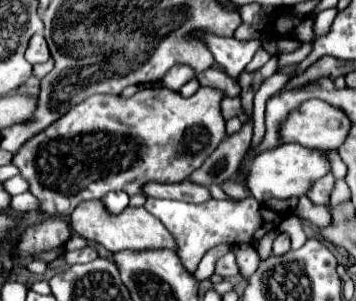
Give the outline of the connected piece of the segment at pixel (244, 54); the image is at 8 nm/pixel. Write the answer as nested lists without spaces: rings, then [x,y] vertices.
[[[196,33],[198,37],[202,37],[210,51],[214,53],[214,59],[220,67],[224,67],[224,71],[238,81],[240,73],[244,71],[244,67],[252,61],[256,49],[262,45],[260,39],[252,39],[252,41],[238,41],[234,37],[216,37],[216,35],[202,35]]]

